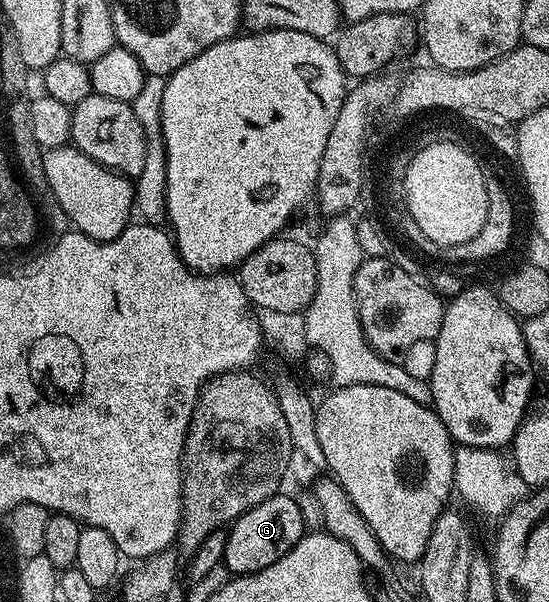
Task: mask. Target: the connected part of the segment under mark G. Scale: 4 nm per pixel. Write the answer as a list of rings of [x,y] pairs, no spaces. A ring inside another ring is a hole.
[[[282,494],[271,496],[259,506],[241,514],[226,529],[223,563],[226,564],[228,573],[248,576],[257,570],[265,570],[265,566],[273,566],[273,562],[277,562],[305,535],[303,520],[305,514],[297,502]]]

